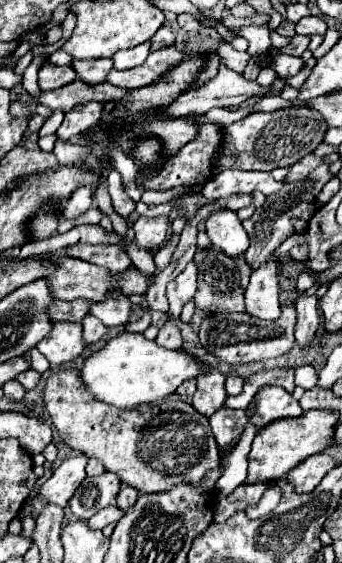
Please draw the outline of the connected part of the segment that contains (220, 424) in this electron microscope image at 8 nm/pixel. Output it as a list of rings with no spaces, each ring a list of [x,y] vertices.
[[[223,407],[209,417],[209,423],[217,439],[217,445],[223,449],[225,445],[229,445],[229,441],[235,441],[241,437],[247,417],[245,417],[245,411]]]

